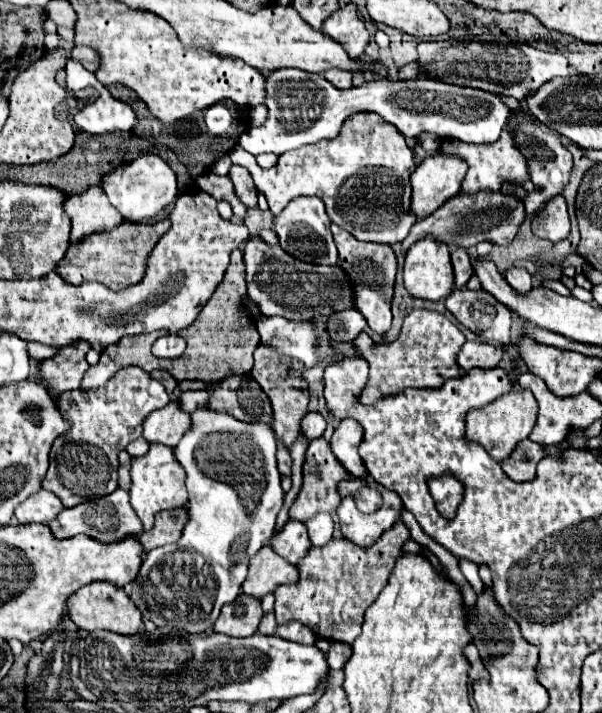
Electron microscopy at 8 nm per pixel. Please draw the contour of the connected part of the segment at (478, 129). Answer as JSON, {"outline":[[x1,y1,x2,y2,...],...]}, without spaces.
{"outline":[[275,69,265,77,265,101,267,107,267,119,261,127,251,127,247,131,247,149,251,155,261,153,275,153,281,155,285,151,311,145,323,139,333,139,339,135,343,123,355,115,355,113,377,113,387,123,395,125,397,131,405,139,415,139,421,131,437,133,445,139,459,139,465,143,495,143,507,123,509,107,501,103,499,95,487,93,481,89,471,87,457,87,441,81,425,81,425,79,411,79,411,81,365,81,361,87,355,89,335,89,329,81,325,81,321,75,307,73,301,69]]}

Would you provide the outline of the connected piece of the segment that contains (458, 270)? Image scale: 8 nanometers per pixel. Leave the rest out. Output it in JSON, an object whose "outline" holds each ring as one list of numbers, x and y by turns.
{"outline":[[453,249,451,261,453,261,453,269,455,269,455,287,463,289,465,283,469,281,469,277,473,275,471,257,469,257,467,249]]}

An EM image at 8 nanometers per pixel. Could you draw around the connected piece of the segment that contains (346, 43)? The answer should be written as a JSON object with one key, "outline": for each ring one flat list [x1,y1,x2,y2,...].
{"outline":[[349,3,333,13,323,25,323,33,333,37,343,45,343,49,351,57,363,55,367,43,369,43,369,33,363,25,363,21,357,17,357,5]]}

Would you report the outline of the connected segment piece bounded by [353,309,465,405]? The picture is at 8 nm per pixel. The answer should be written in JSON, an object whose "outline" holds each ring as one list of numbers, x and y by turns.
{"outline":[[413,309,403,321,401,335,391,343,377,345,365,331,357,335,353,347,369,363,369,379,359,395,359,403,373,405,387,393,395,393,407,387,415,389,439,389,445,381,463,375,463,369,455,361,455,353,465,343,465,335,441,313,429,309]]}

